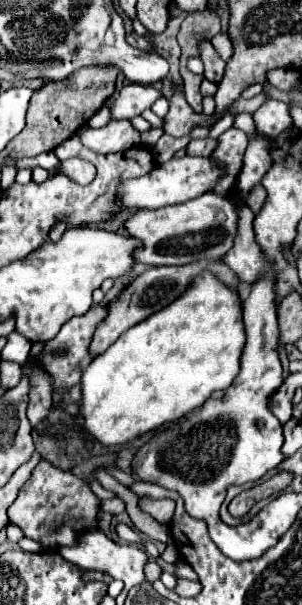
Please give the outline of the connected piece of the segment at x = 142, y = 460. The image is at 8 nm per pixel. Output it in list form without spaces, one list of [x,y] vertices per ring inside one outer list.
[[[268,274],[252,286],[250,296],[244,300],[244,324],[248,342],[242,354],[242,370],[224,398],[210,398],[202,408],[180,418],[178,424],[174,422],[158,430],[138,448],[132,460],[132,472],[142,482],[178,492],[186,502],[186,512],[192,518],[204,520],[210,534],[214,534],[218,526],[226,526],[218,512],[228,486],[256,482],[284,460],[282,424],[268,408],[270,396],[284,382],[278,358],[280,330],[274,308],[274,280]]]

